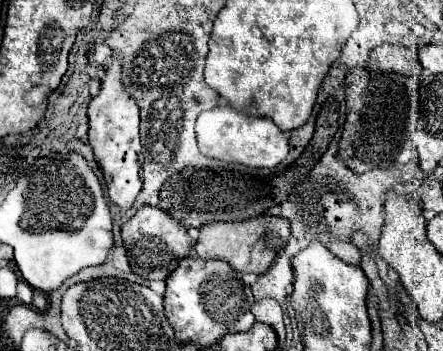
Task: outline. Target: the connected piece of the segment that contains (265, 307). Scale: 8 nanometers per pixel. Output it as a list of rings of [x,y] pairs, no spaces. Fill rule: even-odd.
[[[261,299],[253,305],[253,315],[257,321],[271,325],[275,329],[275,333],[285,333],[285,325],[283,325],[283,311],[279,307],[279,303],[275,299]]]

